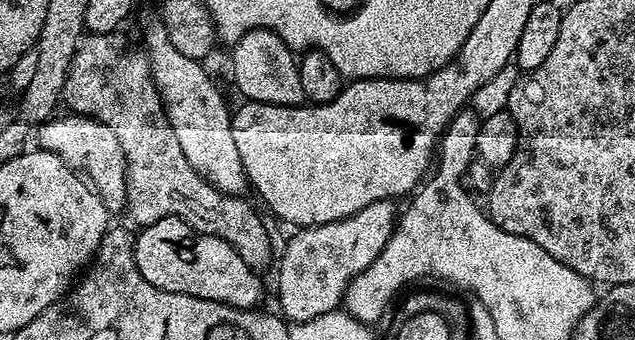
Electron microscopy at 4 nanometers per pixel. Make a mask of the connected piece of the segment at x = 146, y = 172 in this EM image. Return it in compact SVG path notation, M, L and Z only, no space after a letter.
M94 33L88 34L86 38L80 42L79 50L75 52L71 68L67 74L67 84L63 90L62 102L68 103L70 110L76 115L85 115L88 119L96 119L105 125L109 125L109 129L113 129L113 134L117 136L117 141L121 141L121 149L125 153L125 161L127 162L127 206L125 208L126 214L131 214L133 218L139 222L139 225L146 225L148 223L156 223L165 217L177 217L187 222L194 231L200 231L206 235L216 235L221 241L225 241L229 245L233 245L235 252L241 257L241 261L245 261L250 267L256 269L264 269L263 267L272 266L273 255L271 259L271 235L267 232L265 224L259 220L259 215L246 203L246 198L238 195L226 195L223 191L218 191L212 183L206 183L202 177L193 169L193 165L189 165L189 161L185 161L185 153L181 153L181 144L177 141L177 133L173 133L171 122L167 120L167 113L163 109L163 102L159 96L159 91L155 87L155 82L151 80L151 67L147 64L146 54L131 51L126 55L123 52L123 43L119 40L118 34L112 33L110 35L96 35Z

